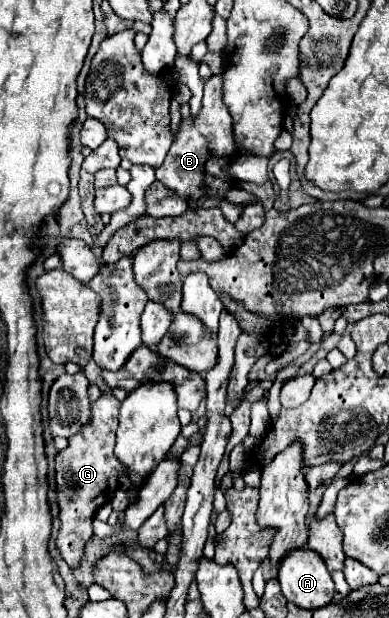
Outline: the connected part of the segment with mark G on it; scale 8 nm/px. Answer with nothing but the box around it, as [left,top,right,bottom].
[55,395,127,567]

